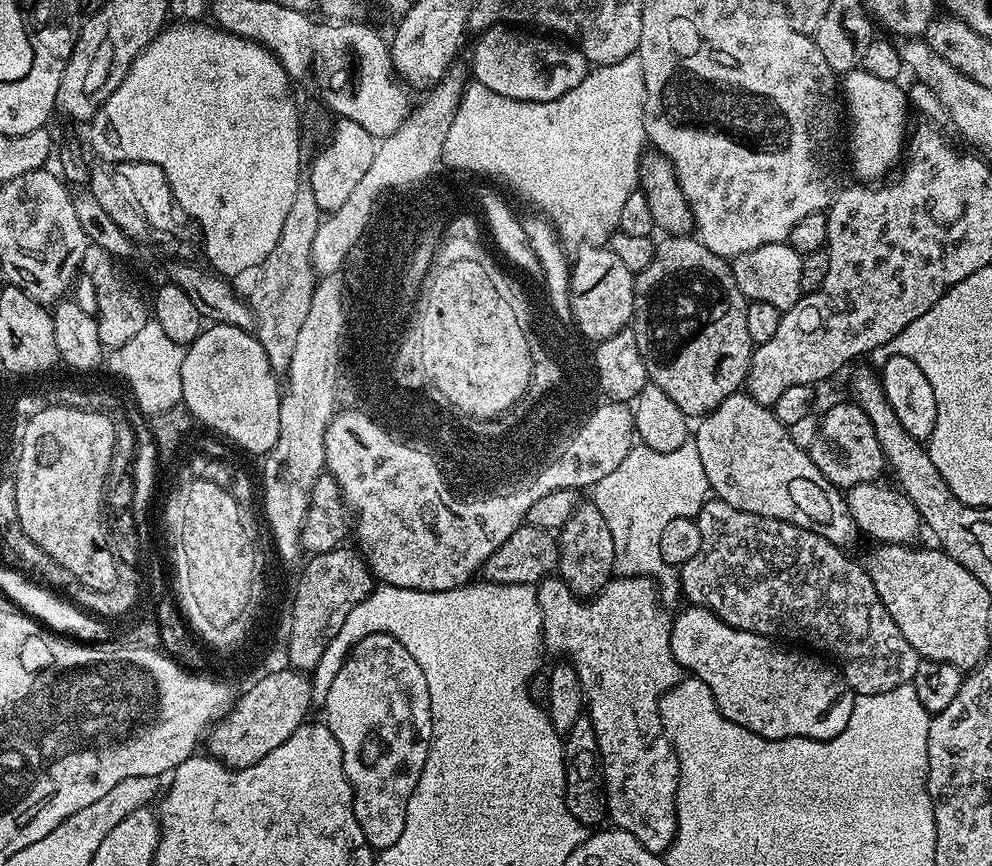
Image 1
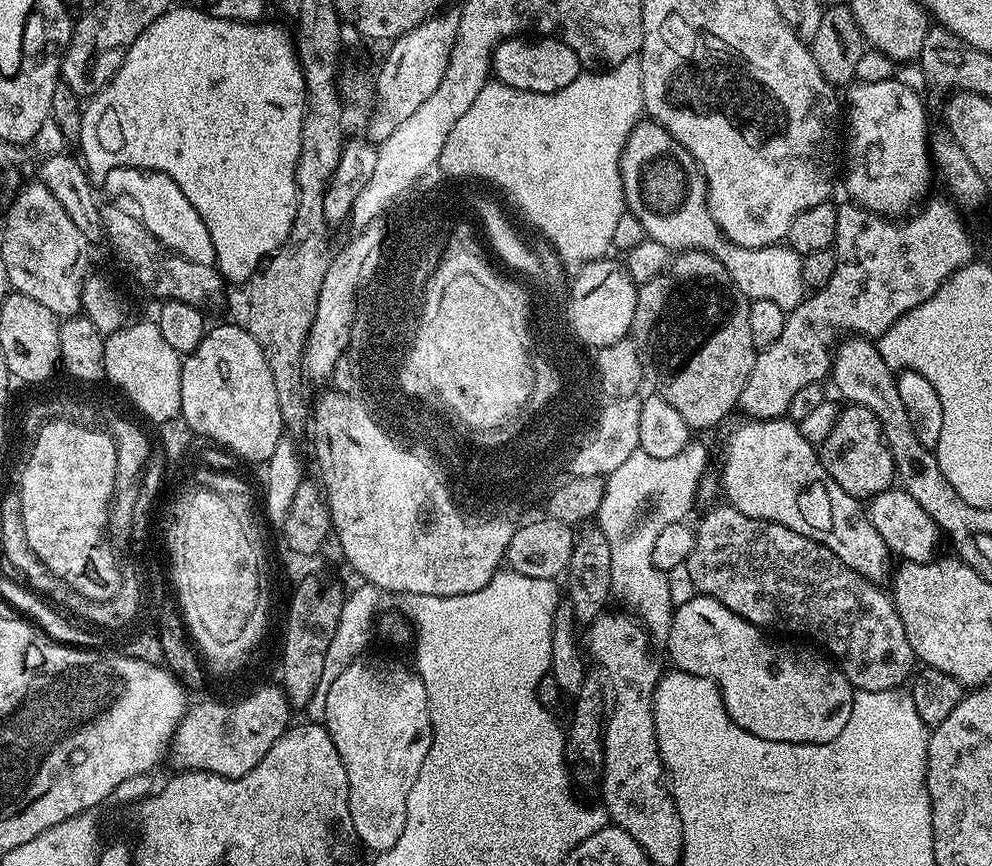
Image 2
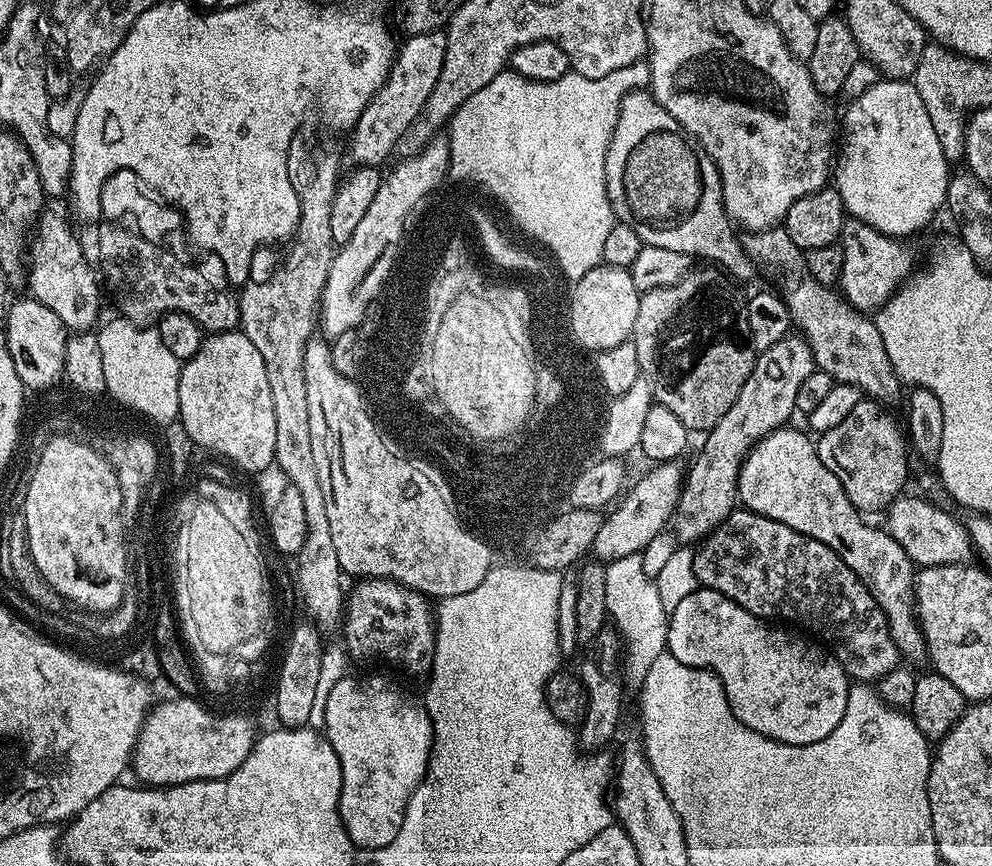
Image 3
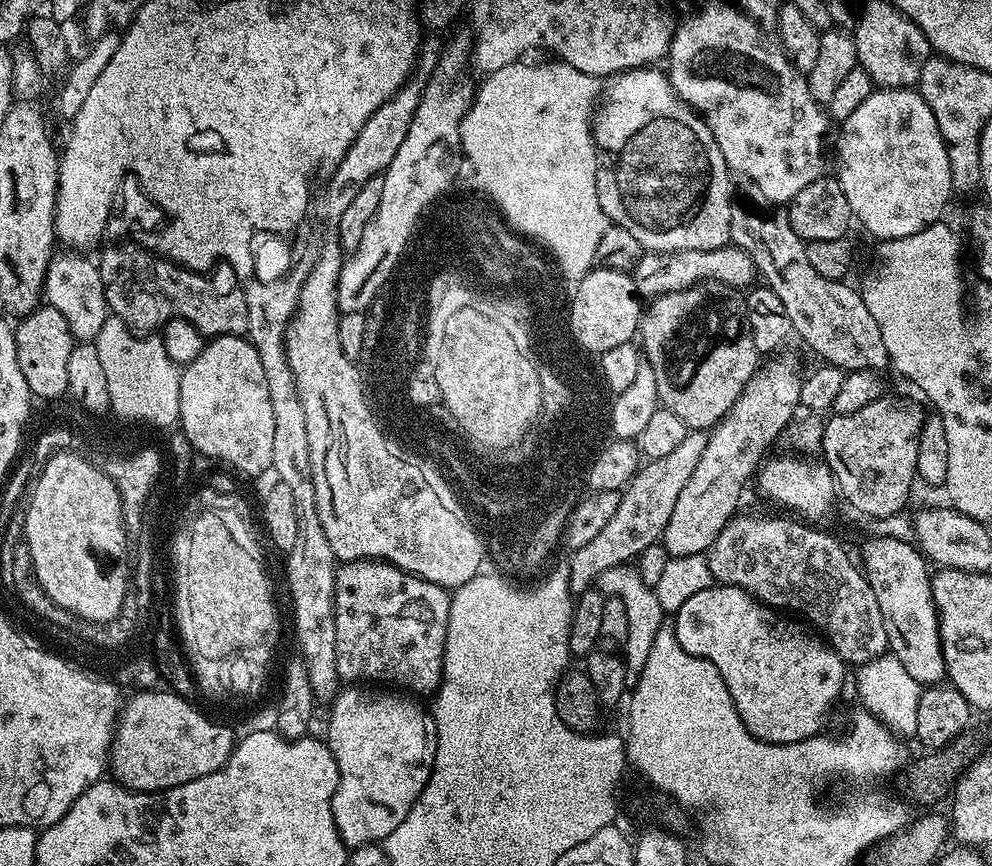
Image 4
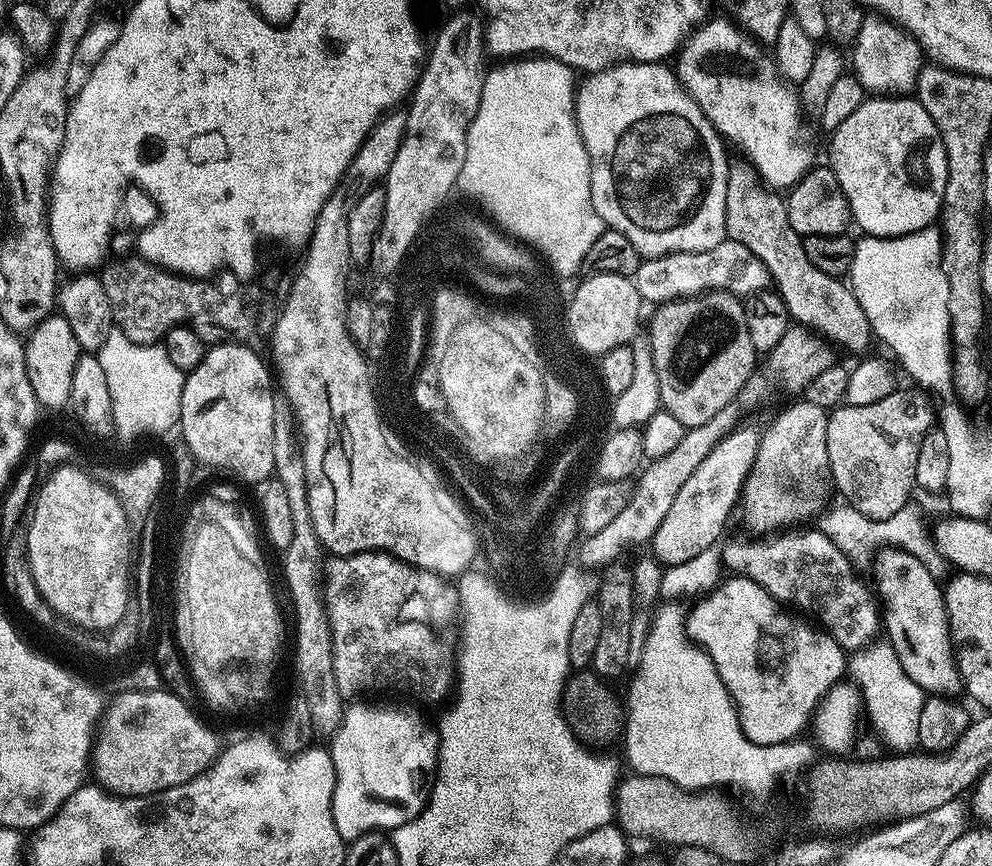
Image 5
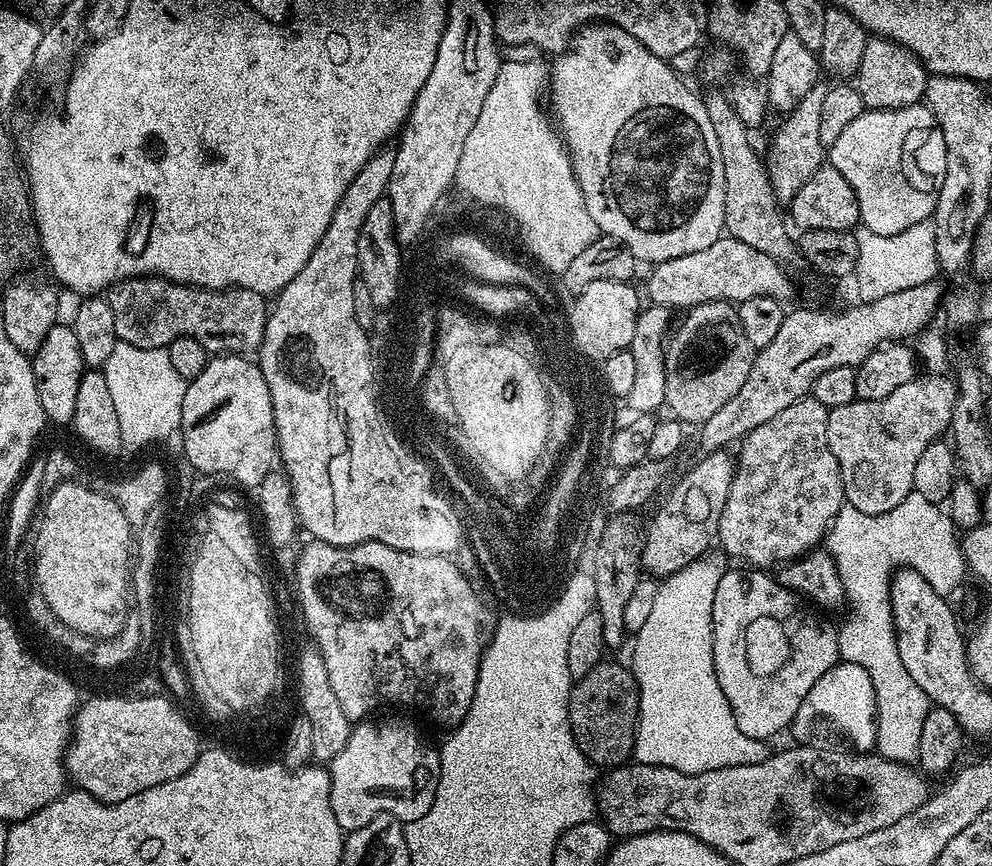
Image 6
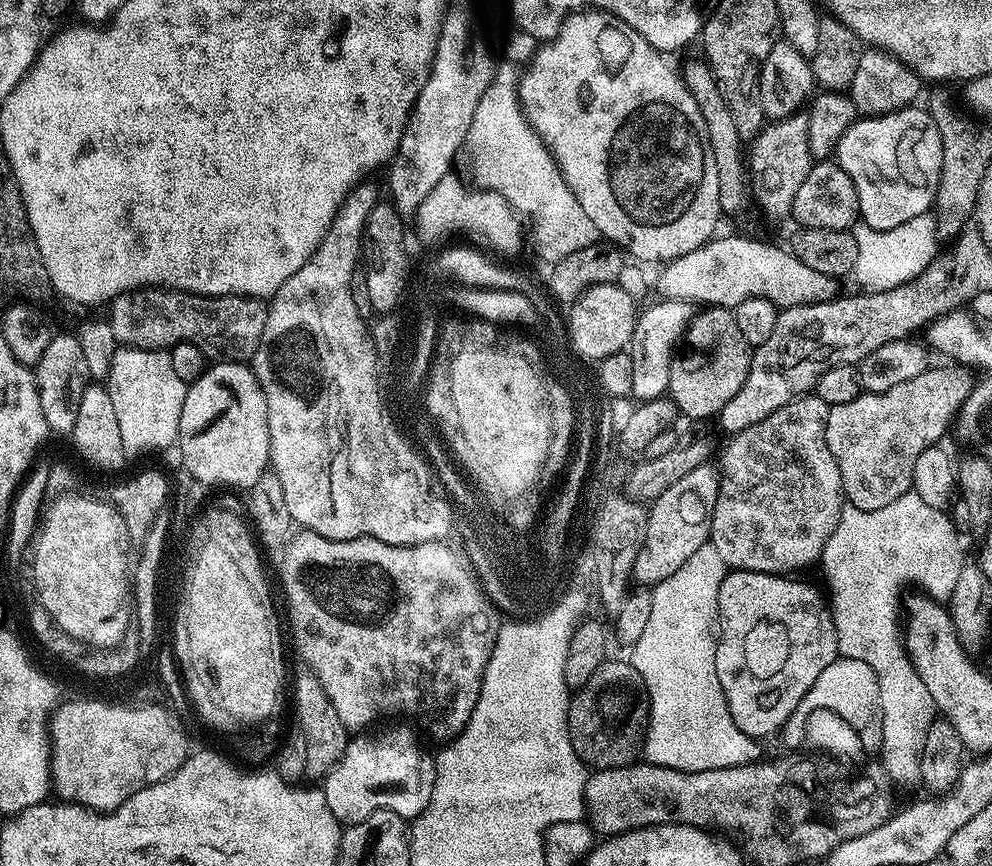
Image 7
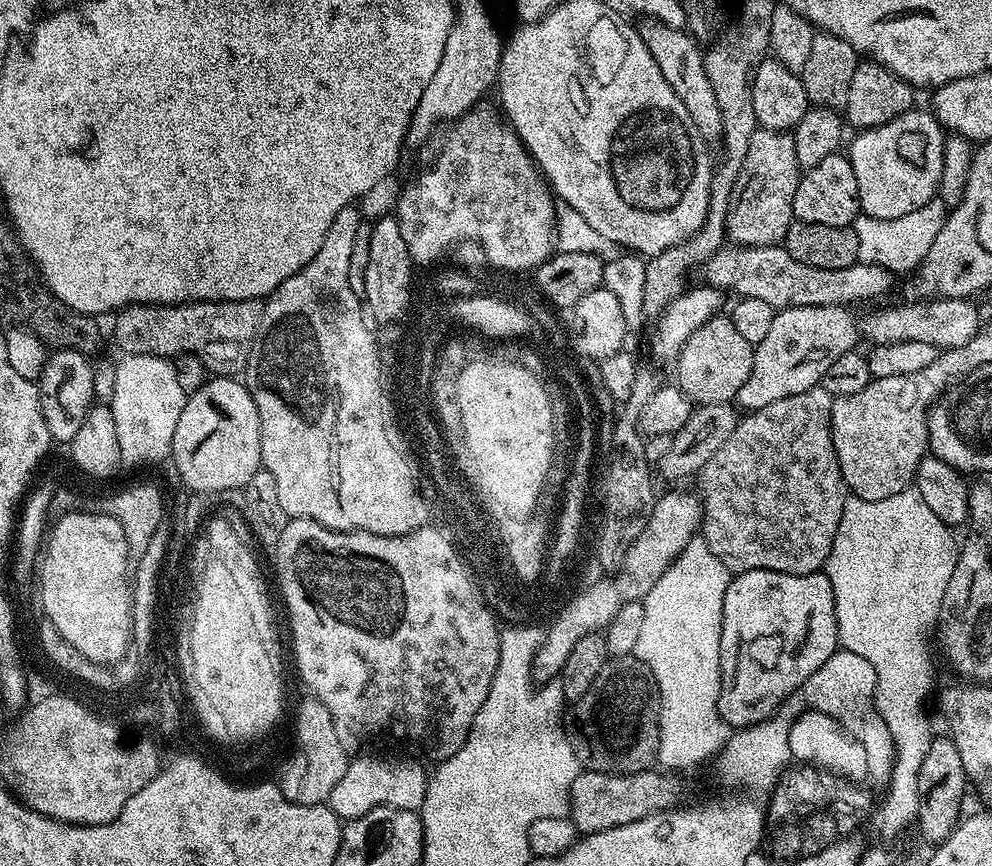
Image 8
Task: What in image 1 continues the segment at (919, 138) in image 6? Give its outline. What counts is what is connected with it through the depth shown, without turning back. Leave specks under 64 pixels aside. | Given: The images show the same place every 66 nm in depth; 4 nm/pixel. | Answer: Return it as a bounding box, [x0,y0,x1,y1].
[842,70,910,181]

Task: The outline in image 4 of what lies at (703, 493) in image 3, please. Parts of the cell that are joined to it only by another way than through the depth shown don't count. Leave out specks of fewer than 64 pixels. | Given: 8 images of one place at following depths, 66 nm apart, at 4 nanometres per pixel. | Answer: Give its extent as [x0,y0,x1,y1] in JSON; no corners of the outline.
[662,360,801,558]

